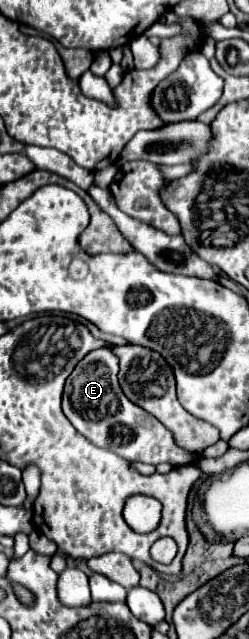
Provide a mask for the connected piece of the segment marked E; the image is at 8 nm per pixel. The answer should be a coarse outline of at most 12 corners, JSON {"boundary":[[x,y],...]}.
{"boundary":[[110,347],[90,351],[64,385],[68,421],[96,447],[142,463],[190,453],[118,385]]}

